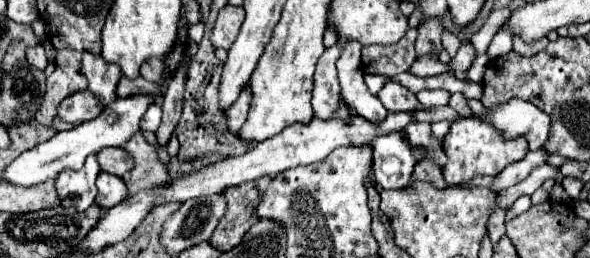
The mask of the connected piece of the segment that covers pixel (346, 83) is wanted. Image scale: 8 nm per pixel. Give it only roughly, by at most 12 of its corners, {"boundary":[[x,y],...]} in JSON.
{"boundary":[[346,43],[338,79],[342,99],[368,121],[386,109],[364,83],[360,43]]}

